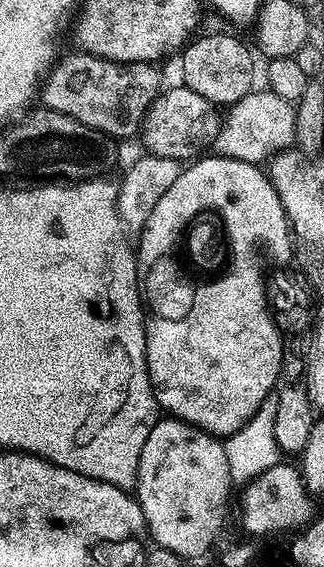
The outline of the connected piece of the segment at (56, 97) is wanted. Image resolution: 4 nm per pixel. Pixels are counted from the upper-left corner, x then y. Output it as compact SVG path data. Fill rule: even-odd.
M75 52L74 55L61 59L49 70L44 83L46 87L41 88L41 104L52 111L64 113L81 124L88 125L97 131L102 131L110 138L120 139L120 137L134 136L142 126L144 116L162 91L160 86L160 75L158 67L148 63L126 64L112 62L110 59L102 59L97 55L90 55L86 52Z

